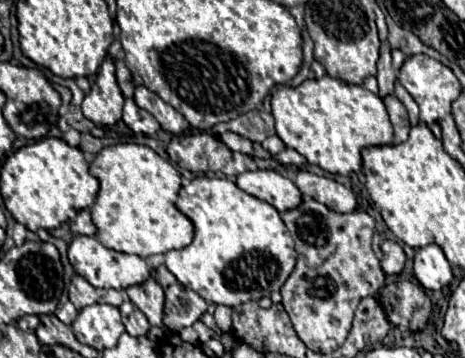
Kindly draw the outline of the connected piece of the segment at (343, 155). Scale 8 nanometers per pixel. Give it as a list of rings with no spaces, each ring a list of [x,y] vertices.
[[[330,75],[306,79],[298,87],[278,85],[272,91],[272,117],[276,133],[286,147],[296,149],[308,163],[338,175],[358,173],[362,169],[360,149],[370,145],[390,145],[394,137],[388,111],[378,95],[362,85],[350,85]]]

